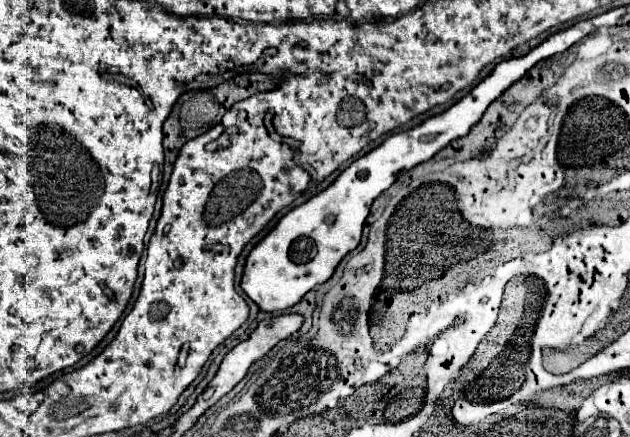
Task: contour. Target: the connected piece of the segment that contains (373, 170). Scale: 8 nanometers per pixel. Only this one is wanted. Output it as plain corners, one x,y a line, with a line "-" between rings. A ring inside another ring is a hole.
591,19
579,21
569,29
557,31
547,37
541,45
531,49
523,57
513,57
501,61
471,93
467,93
461,101
457,101
447,111
425,119
417,127
395,133
387,137
379,147
369,151
367,155
353,161
333,185
329,185
319,195
311,197
309,201
301,203
299,207
291,209
249,253
241,287
243,291
259,305
261,311
285,311
297,305
307,291
315,289
317,285
325,283
339,261
359,245
363,223
369,215
371,203
379,197
385,189
393,185
401,171
409,171
411,167
429,161
439,149
449,145
453,139
465,137
483,117
485,109
491,101
495,101
507,87
519,81
535,63
569,49
573,43
579,43
583,37
593,33
597,27
-
311,241
317,247
317,255
311,255

